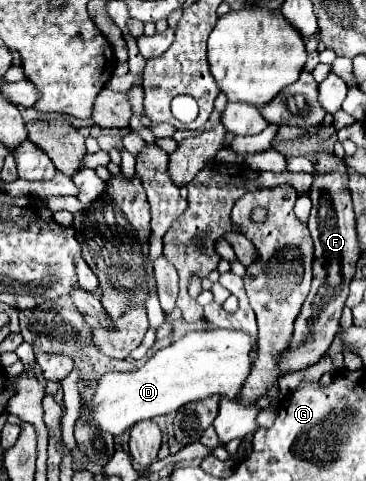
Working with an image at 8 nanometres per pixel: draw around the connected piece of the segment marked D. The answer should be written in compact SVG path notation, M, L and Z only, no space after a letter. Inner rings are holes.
M213 329L213 331L191 331L187 333L183 339L171 343L169 347L157 351L141 369L137 371L129 371L129 373L105 373L99 379L97 391L93 395L91 401L87 401L87 407L93 413L95 425L101 431L107 431L111 435L123 433L125 429L129 429L131 425L135 425L137 421L145 421L145 419L153 419L159 415L167 415L167 413L175 413L181 405L189 403L189 401L201 401L205 397L211 395L227 395L227 397L235 397L247 375L249 375L249 351L251 351L251 339L247 337L245 331L231 331L231 329Z

